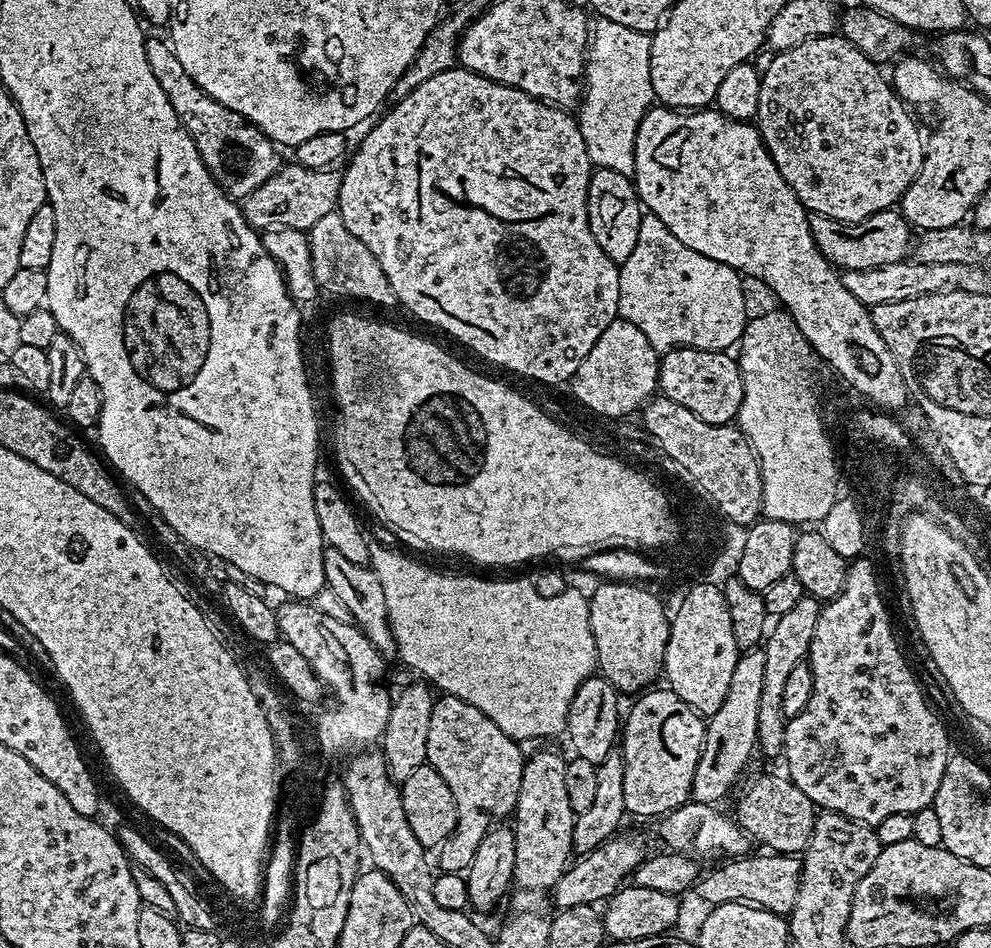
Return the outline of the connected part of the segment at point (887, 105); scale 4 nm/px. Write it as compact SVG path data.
M839 34L810 38L790 50L775 53L771 58L773 60L769 62L768 69L765 67L760 77L758 110L754 123L760 131L760 137L764 139L764 145L768 147L770 158L774 158L774 166L778 166L782 178L786 178L790 190L794 190L797 198L804 203L805 209L817 216L829 216L847 224L858 224L874 214L889 211L893 206L899 205L900 197L908 191L912 184L917 183L919 176L916 175L919 174L920 167L925 167L926 144L924 140L920 141L920 132L916 129L911 114L908 113L911 111L897 96L889 77L885 73L884 76L880 73L883 72L881 65L866 58L866 54L862 54L862 50L858 50L845 36Z

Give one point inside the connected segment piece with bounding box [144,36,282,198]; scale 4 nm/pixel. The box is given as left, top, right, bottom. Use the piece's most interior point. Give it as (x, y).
(239, 156)

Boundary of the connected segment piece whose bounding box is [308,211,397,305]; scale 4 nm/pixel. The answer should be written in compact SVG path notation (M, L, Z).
M339 211L326 214L326 218L318 218L308 232L308 245L312 250L312 268L316 279L332 292L341 292L344 296L353 296L356 300L369 300L372 304L397 303L394 290L382 270L378 266L378 258L370 254L370 250L350 230L346 230L346 222L342 222Z

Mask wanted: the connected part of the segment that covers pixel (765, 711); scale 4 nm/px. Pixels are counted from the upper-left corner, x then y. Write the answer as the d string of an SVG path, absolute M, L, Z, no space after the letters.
M801 595L794 610L786 610L786 614L782 614L775 621L776 629L774 629L774 624L763 645L762 651L766 654L766 675L762 678L762 702L758 706L756 743L759 751L761 753L764 751L768 756L779 757L784 751L786 717L782 706L783 691L786 682L790 679L790 674L794 671L794 666L805 663L810 650L810 642L814 638L814 628L818 626L821 607L821 601L815 596Z

